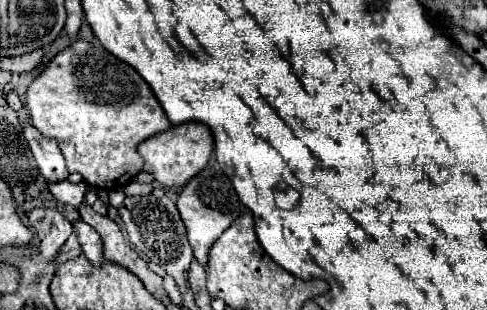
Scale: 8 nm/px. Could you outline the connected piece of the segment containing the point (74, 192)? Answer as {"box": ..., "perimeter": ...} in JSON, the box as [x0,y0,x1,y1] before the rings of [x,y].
{"box":[49,180,87,208],"perimeter":[[[65,180],[65,182],[57,182],[57,184],[49,186],[49,190],[51,190],[51,194],[53,194],[59,202],[69,204],[69,206],[73,206],[73,208],[79,208],[81,202],[83,202],[83,194],[85,194],[85,190],[87,190],[87,184],[85,184],[85,182],[71,184],[69,180]]]}

